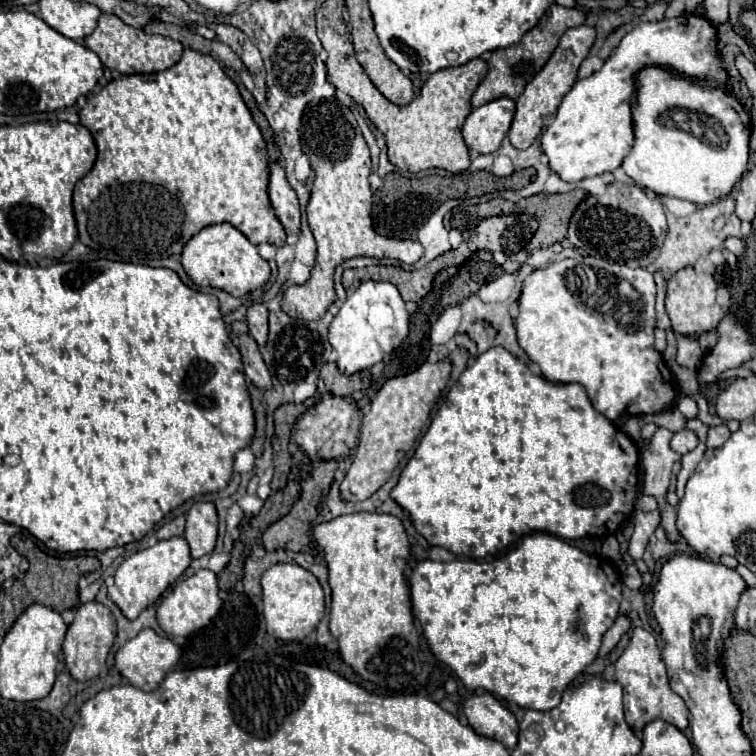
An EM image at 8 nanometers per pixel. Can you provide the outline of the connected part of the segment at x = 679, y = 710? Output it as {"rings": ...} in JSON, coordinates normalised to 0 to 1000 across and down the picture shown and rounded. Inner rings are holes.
{"rings":[[[839,831],[833,852],[823,862],[823,868],[812,876],[810,884],[812,884],[810,899],[815,899],[825,910],[825,944],[833,963],[849,966],[854,958],[870,950],[892,958],[902,968],[910,963],[910,937],[905,926],[886,913],[881,881],[876,876],[868,844],[860,836],[854,836],[852,831]]]}

